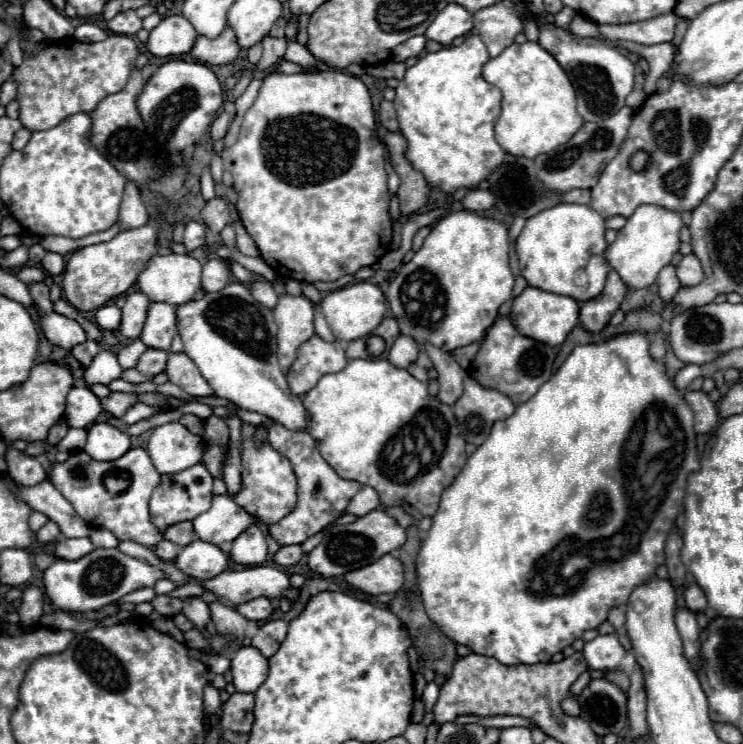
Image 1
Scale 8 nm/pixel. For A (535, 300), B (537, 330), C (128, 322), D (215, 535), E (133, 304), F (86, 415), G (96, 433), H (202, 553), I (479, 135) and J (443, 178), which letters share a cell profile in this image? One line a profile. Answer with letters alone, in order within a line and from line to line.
A B
C E
D
F
G
H
I J

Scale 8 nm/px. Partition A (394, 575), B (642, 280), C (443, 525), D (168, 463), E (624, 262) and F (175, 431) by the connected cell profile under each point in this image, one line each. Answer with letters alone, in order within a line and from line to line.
A
B E
C
D F

